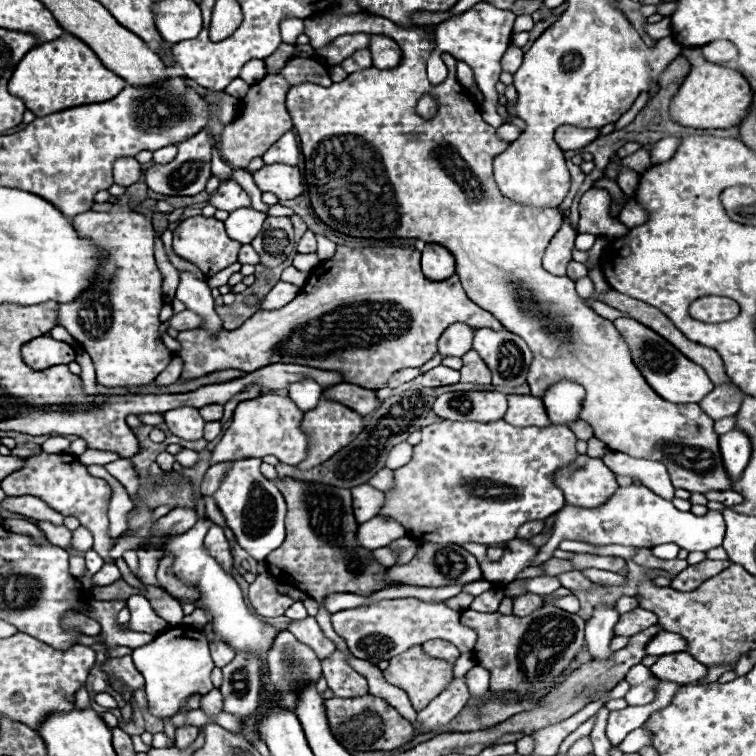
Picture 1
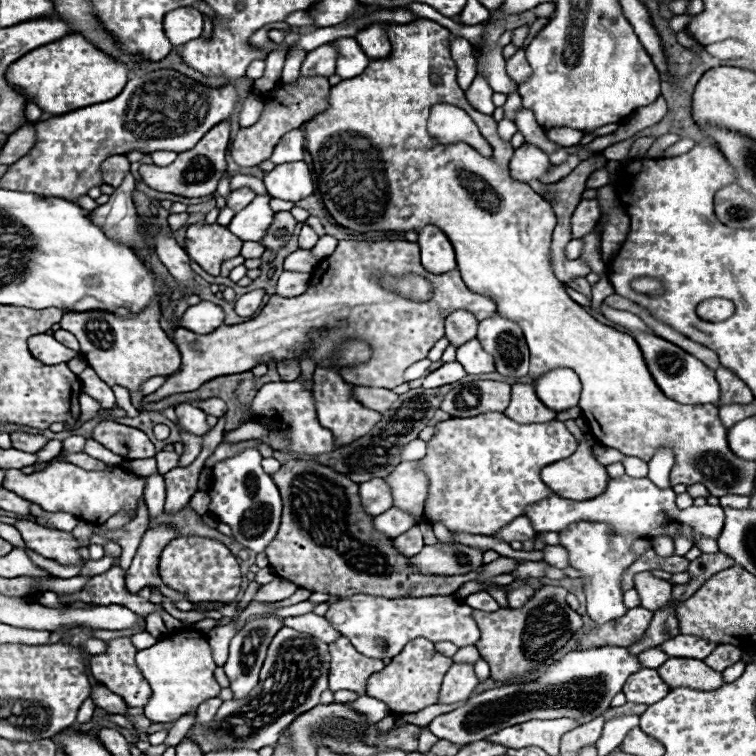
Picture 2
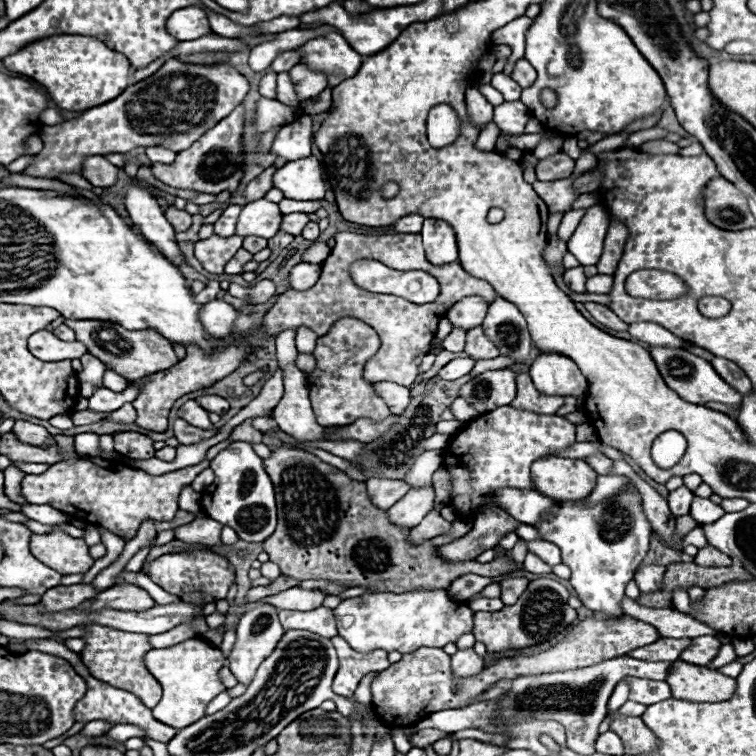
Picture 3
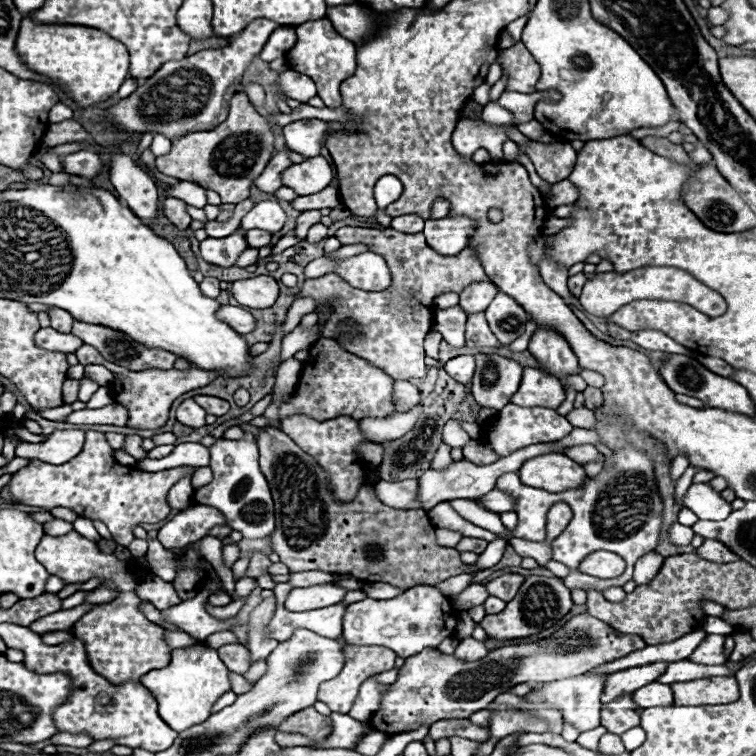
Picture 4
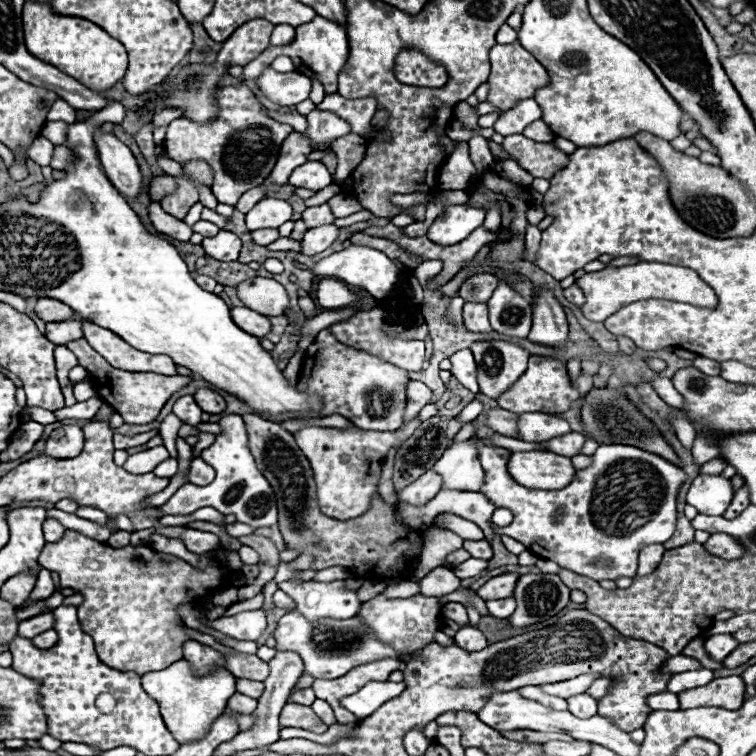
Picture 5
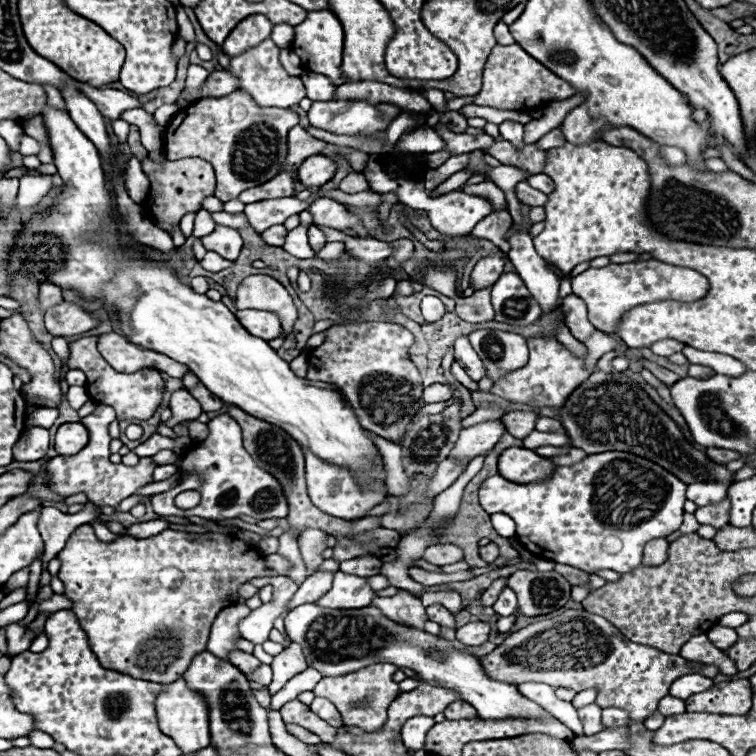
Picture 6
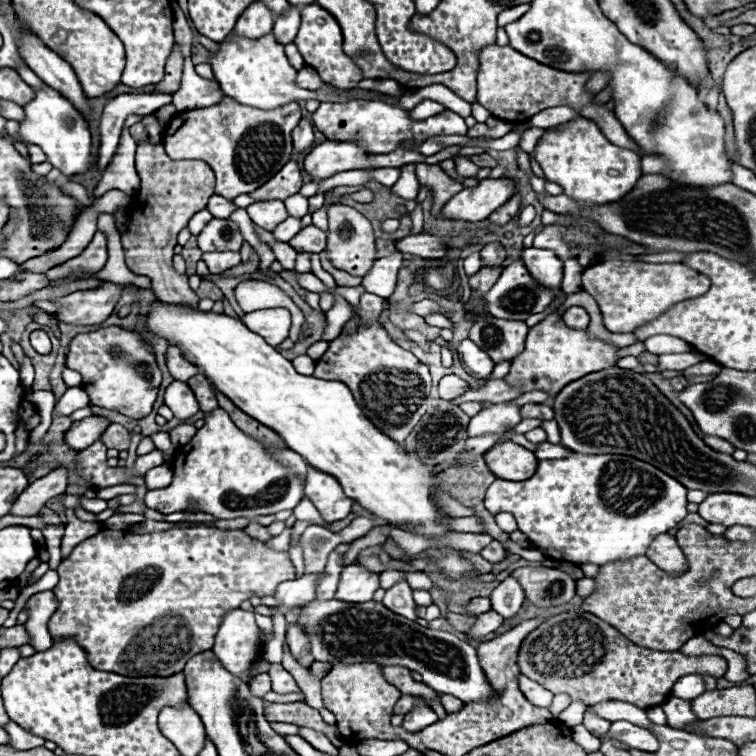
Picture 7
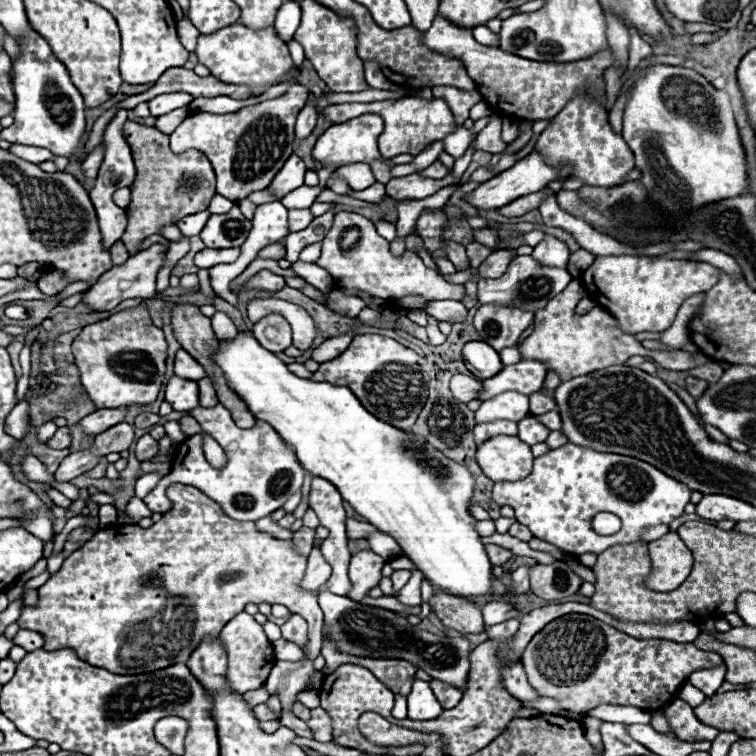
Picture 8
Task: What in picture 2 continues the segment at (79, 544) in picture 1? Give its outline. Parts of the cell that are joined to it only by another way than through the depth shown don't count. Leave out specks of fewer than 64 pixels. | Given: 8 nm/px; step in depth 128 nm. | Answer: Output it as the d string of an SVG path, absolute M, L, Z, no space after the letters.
M80 521L72 533L78 542L82 542L82 546L88 546L88 544L90 544L90 536L94 534L94 528L92 528L90 524Z

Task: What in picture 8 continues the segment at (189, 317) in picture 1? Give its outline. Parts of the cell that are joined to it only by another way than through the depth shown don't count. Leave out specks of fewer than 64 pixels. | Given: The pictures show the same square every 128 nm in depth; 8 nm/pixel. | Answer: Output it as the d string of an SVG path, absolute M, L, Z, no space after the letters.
M268 314L252 328L256 340L270 352L282 352L292 346L292 332L286 318L280 314Z

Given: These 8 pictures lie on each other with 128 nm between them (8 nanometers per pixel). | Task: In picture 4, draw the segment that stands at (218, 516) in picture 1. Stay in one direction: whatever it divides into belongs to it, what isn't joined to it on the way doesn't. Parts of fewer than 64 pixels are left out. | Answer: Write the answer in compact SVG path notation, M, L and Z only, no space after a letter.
M186 476L184 480L176 482L176 484L172 486L172 490L168 492L168 504L170 504L174 510L184 510L184 508L190 506L192 494L194 494L194 488L190 486L190 476Z

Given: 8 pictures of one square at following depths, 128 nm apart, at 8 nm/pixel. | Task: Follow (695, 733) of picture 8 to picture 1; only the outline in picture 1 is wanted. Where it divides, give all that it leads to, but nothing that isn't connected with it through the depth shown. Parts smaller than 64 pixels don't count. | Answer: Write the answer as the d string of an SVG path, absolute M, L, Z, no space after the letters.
M634 664L626 680L630 682L630 690L626 694L626 702L630 706L644 706L654 700L654 676L646 666Z

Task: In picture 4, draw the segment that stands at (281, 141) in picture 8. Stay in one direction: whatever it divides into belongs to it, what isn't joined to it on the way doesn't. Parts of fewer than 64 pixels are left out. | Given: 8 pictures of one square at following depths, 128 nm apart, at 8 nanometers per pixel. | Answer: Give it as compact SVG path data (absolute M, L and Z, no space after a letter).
M238 92L230 102L228 118L220 126L208 132L194 132L172 140L172 152L156 158L156 168L166 176L198 182L200 186L218 192L226 204L238 204L242 198L248 198L252 182L270 162L272 148L274 134L270 122L252 108L244 92Z

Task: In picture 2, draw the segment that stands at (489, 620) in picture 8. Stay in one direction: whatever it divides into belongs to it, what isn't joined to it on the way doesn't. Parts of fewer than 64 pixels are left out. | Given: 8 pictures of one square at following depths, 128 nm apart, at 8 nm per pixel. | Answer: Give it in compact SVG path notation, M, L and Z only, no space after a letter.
M454 664L444 676L438 704L464 702L472 696L476 686L478 686L478 678L474 674L474 666L472 664Z

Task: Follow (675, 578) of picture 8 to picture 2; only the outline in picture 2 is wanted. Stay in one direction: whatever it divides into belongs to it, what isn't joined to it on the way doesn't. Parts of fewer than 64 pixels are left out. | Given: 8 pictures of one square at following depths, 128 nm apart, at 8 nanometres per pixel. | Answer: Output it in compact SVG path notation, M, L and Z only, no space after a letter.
M638 572L634 576L634 588L640 594L640 606L652 612L662 610L672 604L672 586L670 582L652 576L650 572Z

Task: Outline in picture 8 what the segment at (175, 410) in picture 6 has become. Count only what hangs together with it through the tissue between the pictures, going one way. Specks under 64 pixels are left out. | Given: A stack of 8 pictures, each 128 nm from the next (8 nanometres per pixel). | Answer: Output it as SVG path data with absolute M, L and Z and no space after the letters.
M172 376L166 384L166 388L184 388L184 390L166 390L166 402L172 404L176 412L188 412L198 408L198 384Z

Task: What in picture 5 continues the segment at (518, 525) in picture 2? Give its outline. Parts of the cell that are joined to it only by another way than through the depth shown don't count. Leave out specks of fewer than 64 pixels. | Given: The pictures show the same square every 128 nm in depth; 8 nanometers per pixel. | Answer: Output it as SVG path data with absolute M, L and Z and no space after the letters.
M464 540L464 550L468 550L472 558L492 558L492 550L486 540Z

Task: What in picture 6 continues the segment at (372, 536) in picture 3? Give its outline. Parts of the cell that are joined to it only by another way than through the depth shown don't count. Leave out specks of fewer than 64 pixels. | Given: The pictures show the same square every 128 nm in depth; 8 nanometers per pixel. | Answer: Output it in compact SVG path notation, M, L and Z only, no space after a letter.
M228 406L228 414L240 424L242 428L242 436L244 436L244 446L248 450L248 454L254 458L254 462L258 466L262 466L262 470L274 474L274 478L278 478L278 482L282 482L282 490L286 494L286 502L288 502L288 530L300 534L308 528L318 528L326 534L332 534L338 542L334 546L334 560L336 562L344 562L344 560L352 560L352 558L360 558L360 556L374 556L376 550L380 550L380 546L376 542L360 542L354 540L354 534L366 534L370 530L380 528L380 516L366 516L360 518L356 522L346 522L346 520L338 520L334 516L322 514L316 506L312 506L308 494L306 494L306 472L304 472L304 454L302 448L298 446L298 442L294 442L294 438L290 438L284 430L278 430L278 426L270 426L268 422L262 422L234 406Z

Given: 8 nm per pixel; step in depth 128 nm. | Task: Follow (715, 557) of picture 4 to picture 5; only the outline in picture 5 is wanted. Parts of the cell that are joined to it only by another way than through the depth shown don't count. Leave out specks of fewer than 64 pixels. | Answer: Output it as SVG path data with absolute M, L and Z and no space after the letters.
M710 534L710 538L704 542L704 548L708 554L714 554L724 560L734 560L744 556L744 548L740 546L738 540L734 540L728 534Z

